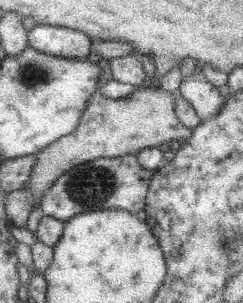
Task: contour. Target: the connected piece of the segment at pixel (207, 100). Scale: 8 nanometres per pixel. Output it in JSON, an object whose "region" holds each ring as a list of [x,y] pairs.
{"region":[[[197,67],[189,76],[182,77],[178,94],[189,102],[201,121],[215,116],[217,109],[222,107],[224,101],[217,87],[203,77],[200,67]]]}

